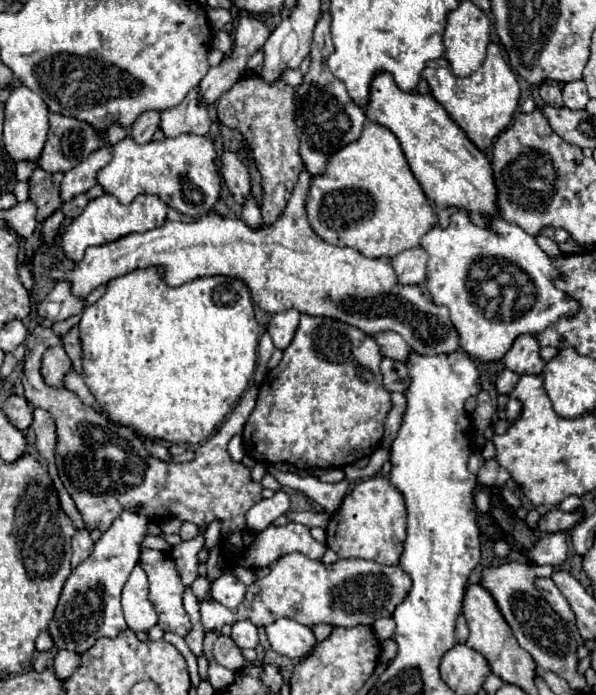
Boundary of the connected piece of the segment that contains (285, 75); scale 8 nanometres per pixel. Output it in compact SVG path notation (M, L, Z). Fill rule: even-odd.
M286 68L286 70L282 70L280 80L290 84L292 88L298 88L302 84L302 72L300 72L300 68Z

